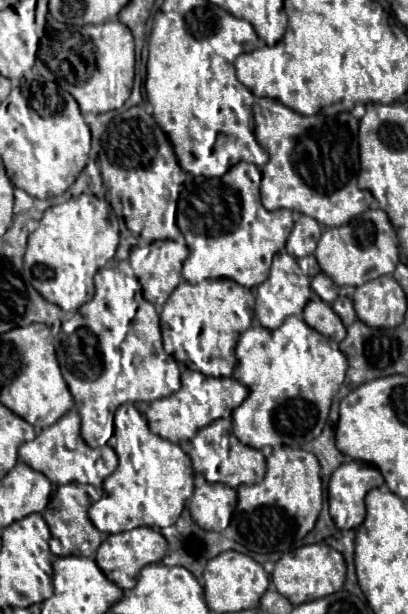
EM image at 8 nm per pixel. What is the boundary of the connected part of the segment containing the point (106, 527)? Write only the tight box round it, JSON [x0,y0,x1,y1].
[88,403,194,533]

